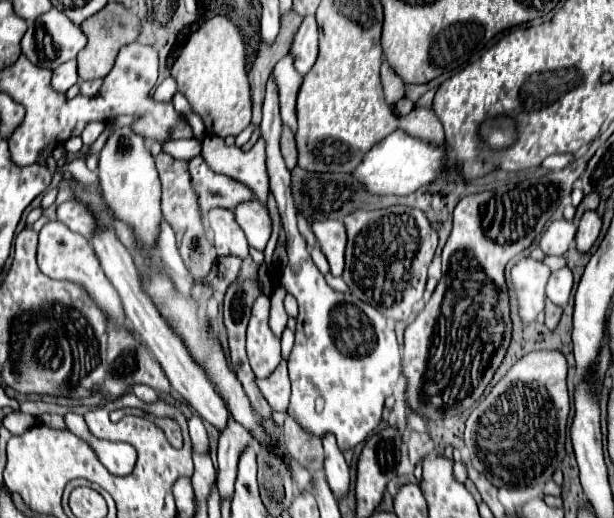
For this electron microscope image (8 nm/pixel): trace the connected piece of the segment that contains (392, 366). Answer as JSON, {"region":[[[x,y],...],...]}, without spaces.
{"region":[[[273,79],[267,83],[261,137],[267,151],[267,173],[271,179],[271,191],[275,195],[281,221],[287,233],[289,263],[281,273],[283,287],[297,299],[299,319],[295,333],[295,347],[289,359],[291,377],[291,403],[289,415],[315,437],[333,433],[341,451],[353,449],[355,443],[365,439],[379,423],[383,415],[383,403],[391,395],[393,383],[399,379],[401,351],[395,339],[393,323],[389,323],[375,307],[331,289],[325,283],[323,273],[313,263],[305,239],[297,229],[293,197],[289,191],[291,173],[279,151],[281,115],[279,95]]]}

